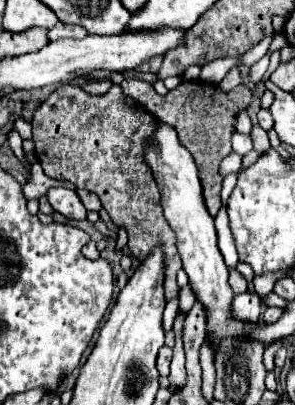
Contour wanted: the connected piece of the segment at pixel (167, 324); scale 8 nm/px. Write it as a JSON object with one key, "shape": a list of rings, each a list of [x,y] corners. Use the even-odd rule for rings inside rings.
{"shape":[[[172,300],[170,304],[166,304],[166,310],[162,314],[162,328],[164,328],[164,332],[170,332],[172,330],[176,312],[178,312],[178,300]]]}

